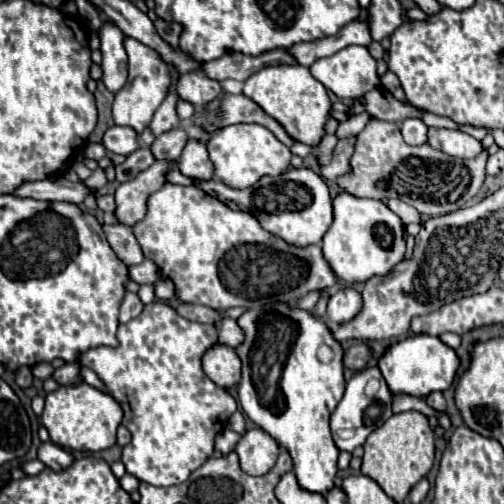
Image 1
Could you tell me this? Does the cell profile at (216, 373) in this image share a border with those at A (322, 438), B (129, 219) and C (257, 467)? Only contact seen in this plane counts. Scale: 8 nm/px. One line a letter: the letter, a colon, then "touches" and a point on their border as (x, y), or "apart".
A: touches (240, 367)
B: apart
C: apart

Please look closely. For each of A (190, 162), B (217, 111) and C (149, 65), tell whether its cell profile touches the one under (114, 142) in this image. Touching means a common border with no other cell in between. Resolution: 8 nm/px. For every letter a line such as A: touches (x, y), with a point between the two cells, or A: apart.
A: apart
B: apart
C: touches (130, 126)

